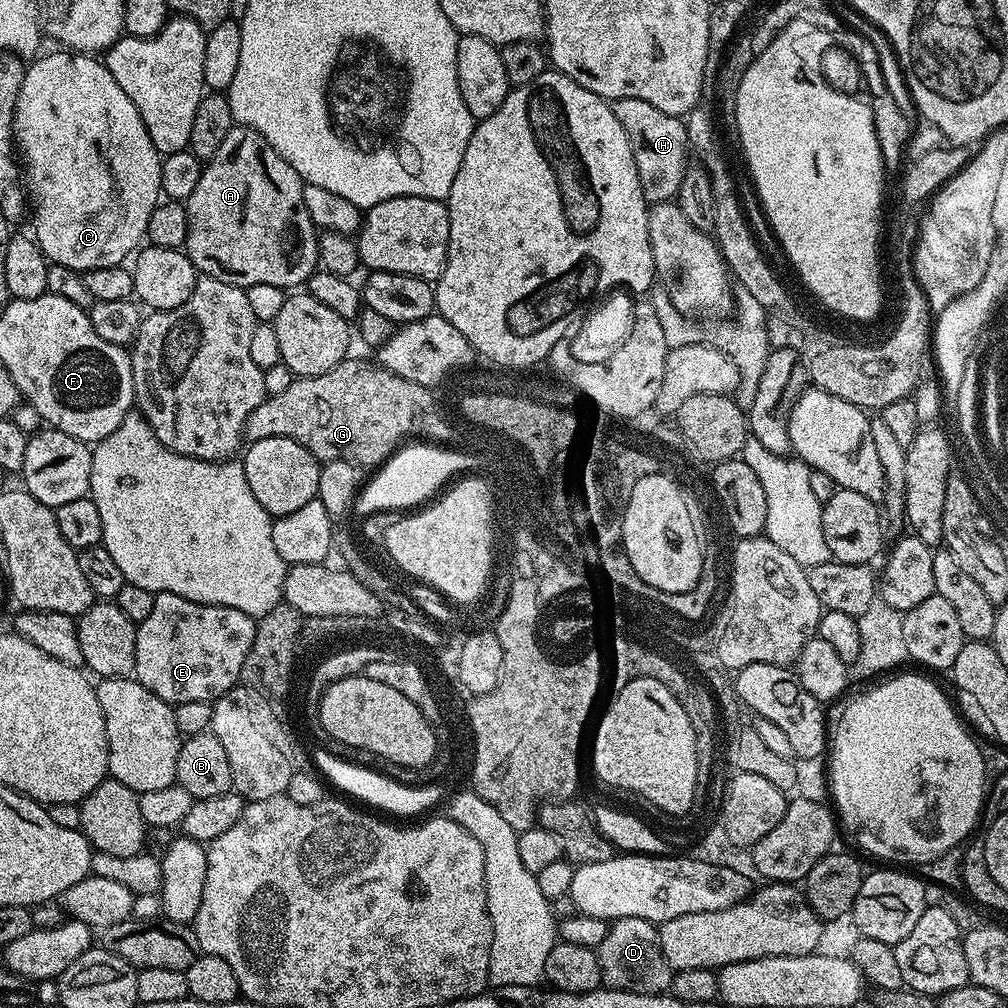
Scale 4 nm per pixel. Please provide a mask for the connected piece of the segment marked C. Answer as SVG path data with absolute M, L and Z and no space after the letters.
M56 50L49 56L37 55L25 67L22 86L18 90L18 102L12 119L12 135L15 147L18 149L19 159L22 161L22 180L26 185L26 196L36 209L32 212L32 220L36 223L34 239L44 252L44 256L51 263L66 266L70 270L81 274L90 270L98 270L115 264L123 265L124 260L133 255L141 247L142 241L148 234L150 214L154 214L157 204L161 203L160 190L160 162L162 153L150 142L150 134L142 122L142 114L138 114L138 106L130 98L126 98L126 90L114 82L114 74L104 64L103 59L92 54L81 54L71 50Z

